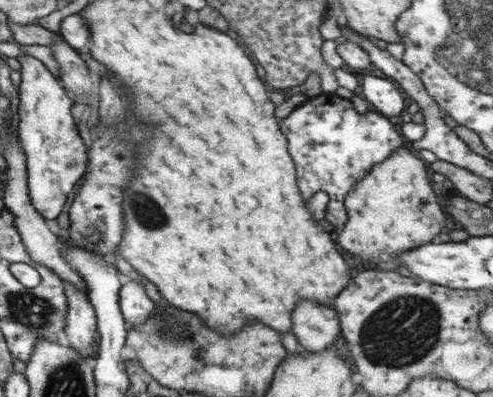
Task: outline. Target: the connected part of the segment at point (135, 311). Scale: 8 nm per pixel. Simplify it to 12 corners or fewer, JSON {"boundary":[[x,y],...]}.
{"boundary":[[123,280],[118,298],[124,320],[146,322],[157,307],[144,285]]}

